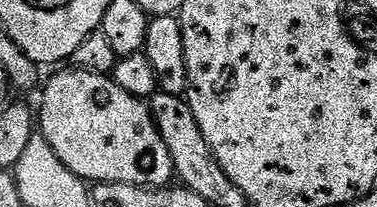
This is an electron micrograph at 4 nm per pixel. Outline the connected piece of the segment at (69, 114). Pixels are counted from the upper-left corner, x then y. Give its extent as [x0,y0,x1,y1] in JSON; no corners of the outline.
[38,72,174,190]

